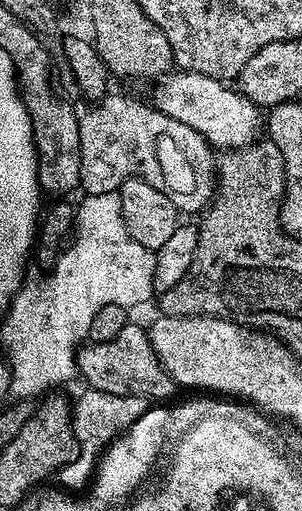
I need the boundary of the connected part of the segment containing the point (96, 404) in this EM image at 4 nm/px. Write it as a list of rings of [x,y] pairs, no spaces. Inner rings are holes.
[[[85,388],[84,394],[71,406],[72,433],[76,437],[76,452],[68,464],[58,471],[58,478],[68,491],[80,491],[93,479],[101,454],[117,437],[150,408],[149,398],[134,395],[114,395],[106,391]]]

